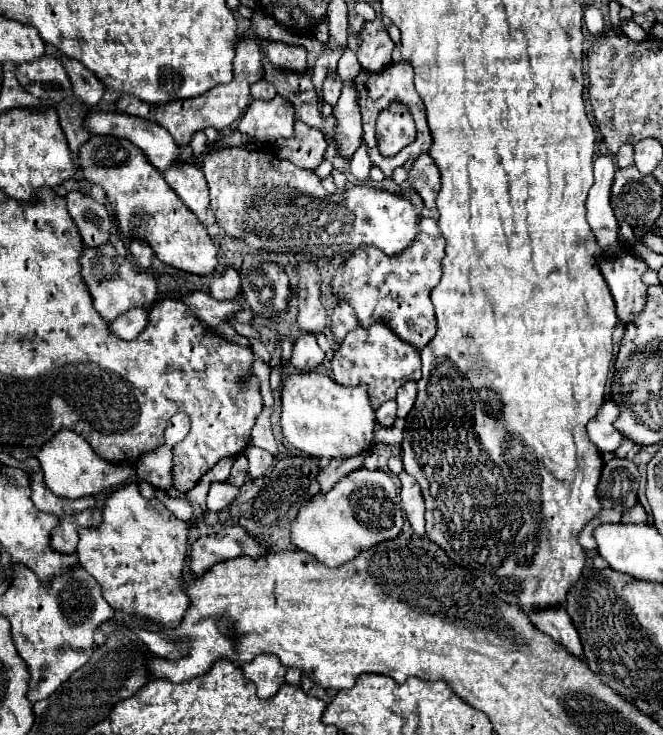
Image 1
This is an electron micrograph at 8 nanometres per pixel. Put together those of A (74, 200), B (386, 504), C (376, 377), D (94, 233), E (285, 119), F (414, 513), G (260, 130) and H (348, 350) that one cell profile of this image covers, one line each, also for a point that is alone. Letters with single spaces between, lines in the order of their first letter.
A D
B
C H
E G
F

